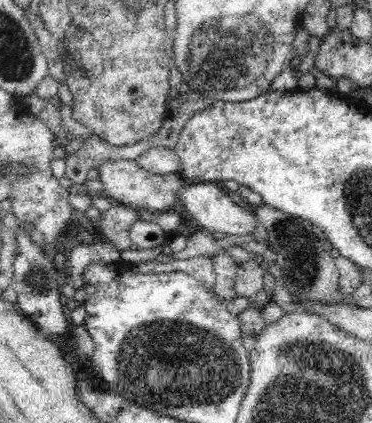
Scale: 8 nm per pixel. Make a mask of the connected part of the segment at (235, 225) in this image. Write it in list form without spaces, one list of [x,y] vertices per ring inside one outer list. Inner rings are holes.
[[[185,181],[183,187],[179,187],[179,191],[177,191],[177,198],[179,198],[182,212],[188,211],[200,227],[205,227],[216,236],[251,235],[255,231],[255,227],[260,225],[257,216],[251,214],[249,210],[245,210],[245,203],[242,203],[233,194],[225,194],[224,189],[216,181]]]

